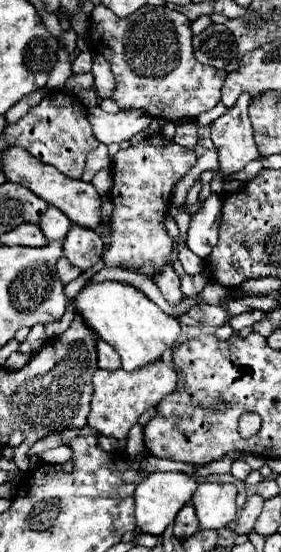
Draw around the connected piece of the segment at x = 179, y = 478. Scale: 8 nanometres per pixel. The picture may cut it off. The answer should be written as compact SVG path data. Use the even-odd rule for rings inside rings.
M157 472L143 478L143 482L135 488L135 518L137 528L147 534L161 536L163 530L173 522L177 512L191 500L193 492L197 490L197 482L179 472Z

